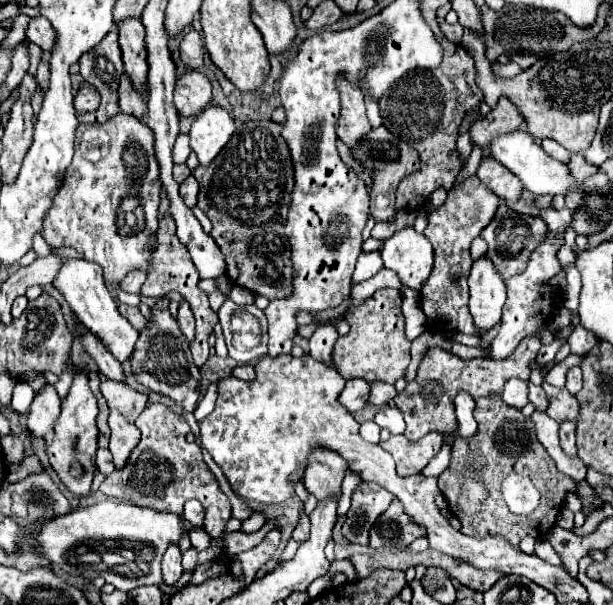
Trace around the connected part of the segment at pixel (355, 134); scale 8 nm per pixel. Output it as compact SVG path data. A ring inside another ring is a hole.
M339 77L339 91L341 91L341 119L337 135L349 149L355 149L361 141L367 139L371 123L365 115L361 91L355 89L355 85L351 85L349 81L343 81L343 77Z

